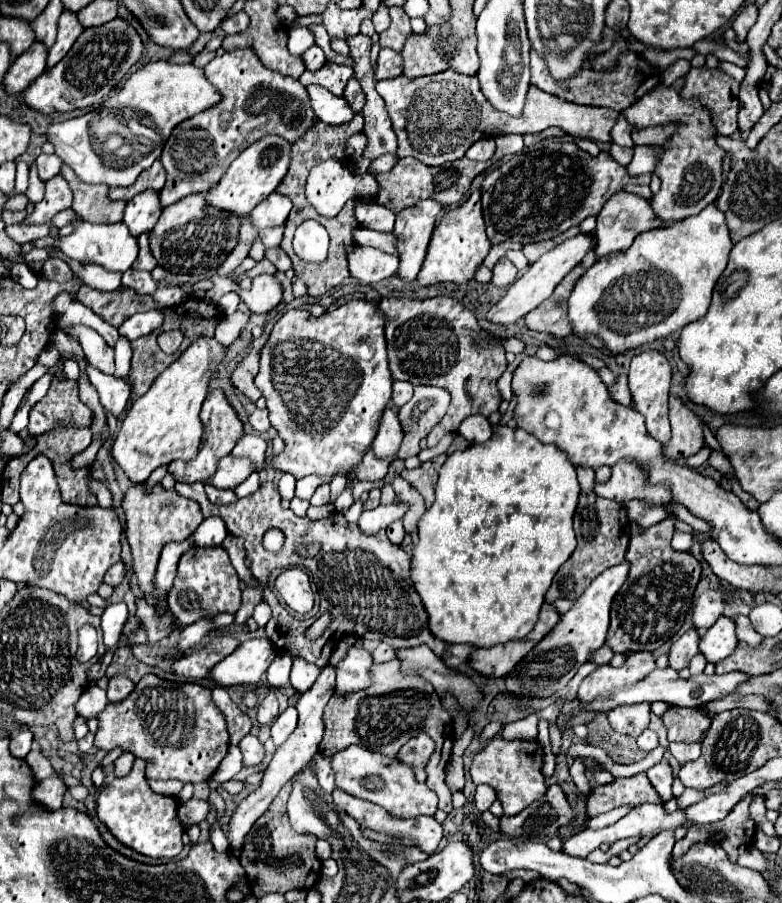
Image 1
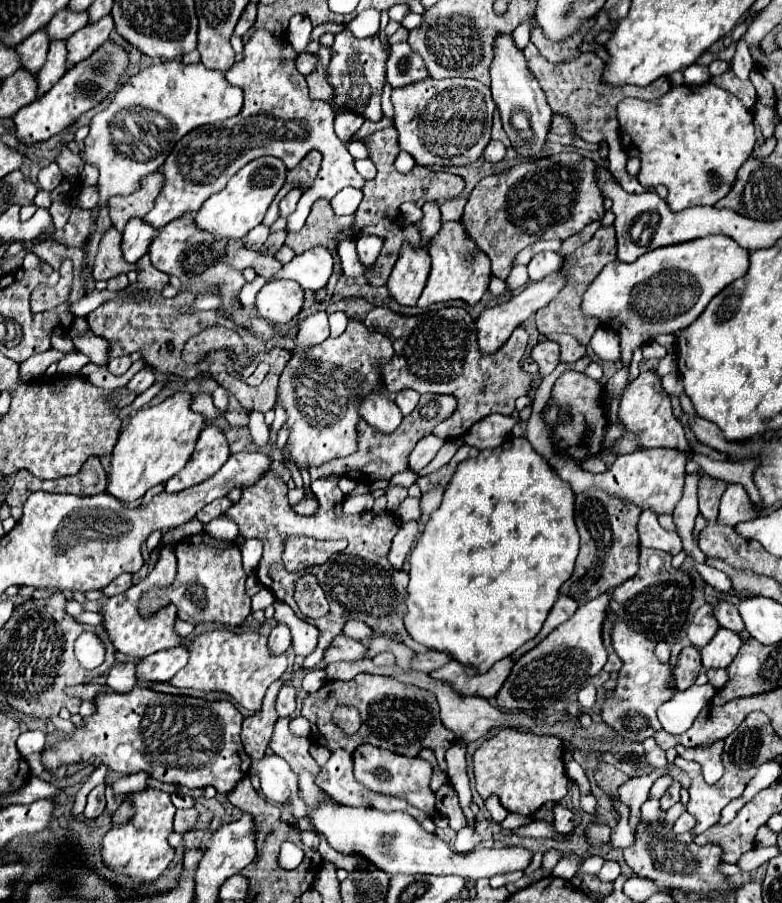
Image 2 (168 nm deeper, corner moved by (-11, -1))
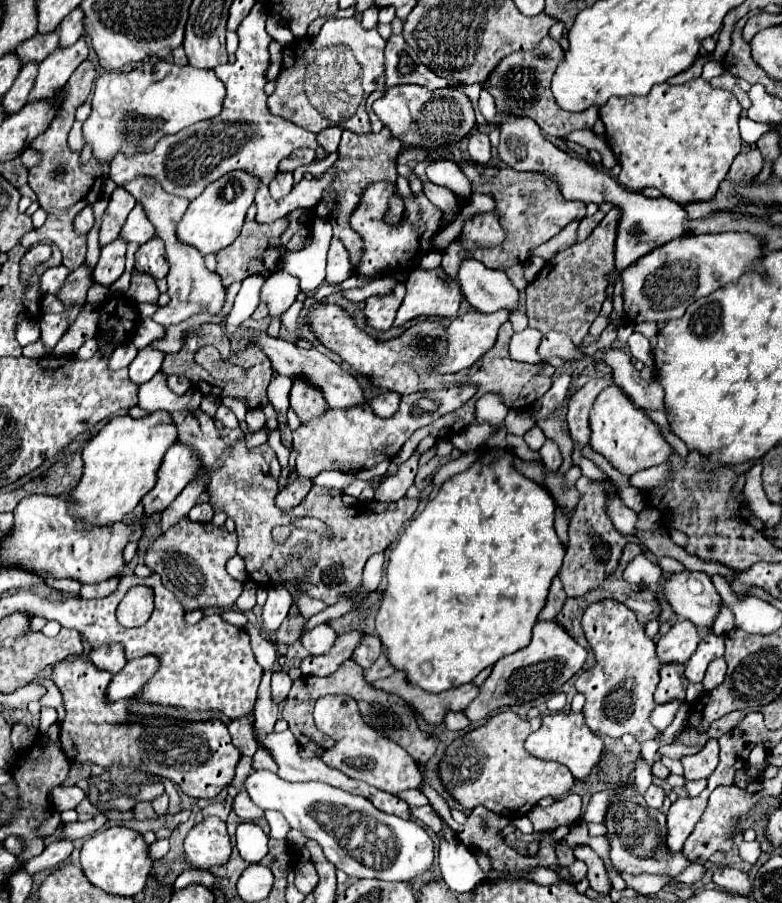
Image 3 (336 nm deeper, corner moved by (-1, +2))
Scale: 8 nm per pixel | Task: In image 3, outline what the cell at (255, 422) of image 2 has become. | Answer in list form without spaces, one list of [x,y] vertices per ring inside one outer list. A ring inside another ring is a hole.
[[[224,398],[222,399],[222,404],[232,409],[239,421],[245,420],[248,408],[242,401],[233,398]]]

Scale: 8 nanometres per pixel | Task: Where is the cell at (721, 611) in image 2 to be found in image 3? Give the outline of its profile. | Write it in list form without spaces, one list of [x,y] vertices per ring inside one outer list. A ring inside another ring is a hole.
[[[702,571],[674,573],[664,587],[664,595],[678,617],[692,621],[700,631],[710,631],[722,599],[712,579]]]

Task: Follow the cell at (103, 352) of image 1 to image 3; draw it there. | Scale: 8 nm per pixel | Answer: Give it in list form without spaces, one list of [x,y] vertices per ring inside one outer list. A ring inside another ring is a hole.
[[[126,341],[126,343],[118,345],[118,347],[114,349],[114,353],[110,355],[110,359],[108,359],[108,369],[110,369],[110,371],[118,371],[118,369],[122,369],[122,367],[128,367],[136,355],[138,355],[138,349],[136,349],[130,341]]]

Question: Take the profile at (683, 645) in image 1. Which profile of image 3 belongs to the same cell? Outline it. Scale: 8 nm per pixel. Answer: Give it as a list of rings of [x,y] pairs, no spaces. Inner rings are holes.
[[[662,665],[660,683],[654,693],[656,703],[666,703],[670,699],[684,699],[684,697],[686,697],[684,665]]]

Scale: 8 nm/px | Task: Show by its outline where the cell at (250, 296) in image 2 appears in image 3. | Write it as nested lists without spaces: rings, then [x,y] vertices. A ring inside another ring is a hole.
[[[316,217],[312,227],[312,243],[298,253],[286,253],[280,261],[280,269],[300,279],[300,289],[310,293],[324,283],[326,253],[332,241],[332,227],[328,219]]]

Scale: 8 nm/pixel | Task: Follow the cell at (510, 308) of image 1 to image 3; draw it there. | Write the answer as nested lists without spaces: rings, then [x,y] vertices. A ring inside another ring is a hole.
[[[470,309],[468,313],[456,317],[448,327],[448,353],[446,353],[446,359],[438,365],[438,373],[456,373],[460,369],[468,369],[470,365],[474,365],[484,353],[492,349],[498,329],[504,321],[508,321],[508,317],[510,317],[508,309],[500,309],[488,315],[478,313],[476,309]]]

